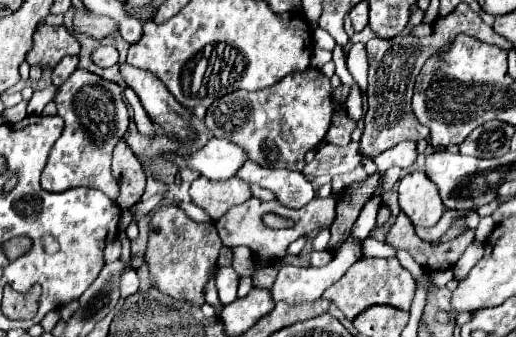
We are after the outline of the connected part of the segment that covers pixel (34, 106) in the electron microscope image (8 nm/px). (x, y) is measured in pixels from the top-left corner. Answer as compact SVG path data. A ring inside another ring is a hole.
M54 85L40 91L35 91L28 102L27 114L41 115L44 107L54 99L57 91L58 87Z

